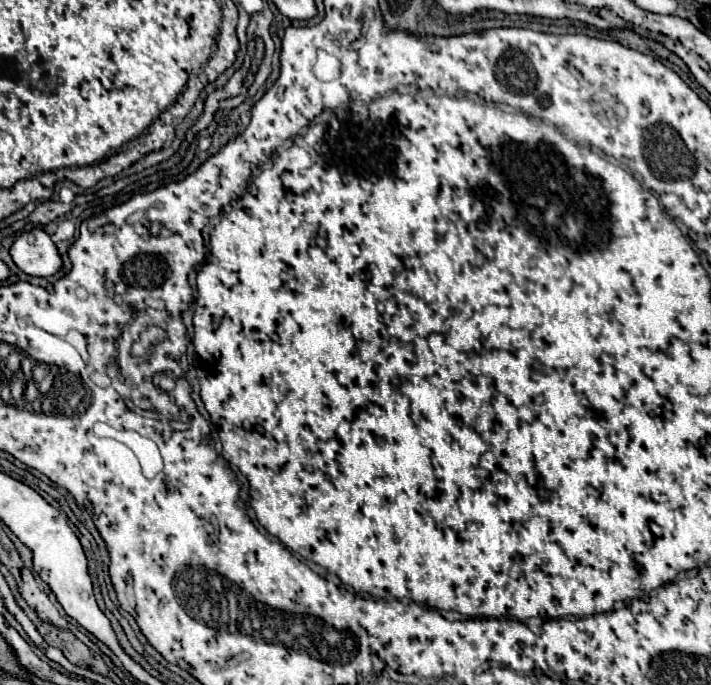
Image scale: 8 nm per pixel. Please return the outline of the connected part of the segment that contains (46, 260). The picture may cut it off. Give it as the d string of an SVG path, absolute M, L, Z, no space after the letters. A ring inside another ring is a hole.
M34 228L18 236L10 248L14 264L30 276L52 276L60 270L60 254L42 228Z

